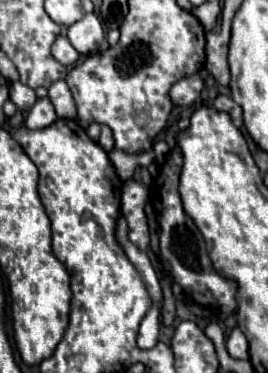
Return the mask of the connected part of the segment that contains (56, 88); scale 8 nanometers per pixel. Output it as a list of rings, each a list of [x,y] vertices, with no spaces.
[[[55,81],[49,89],[49,99],[57,111],[57,117],[61,119],[73,119],[77,115],[77,109],[75,109],[75,101],[71,97],[71,91],[67,87],[65,81]]]

